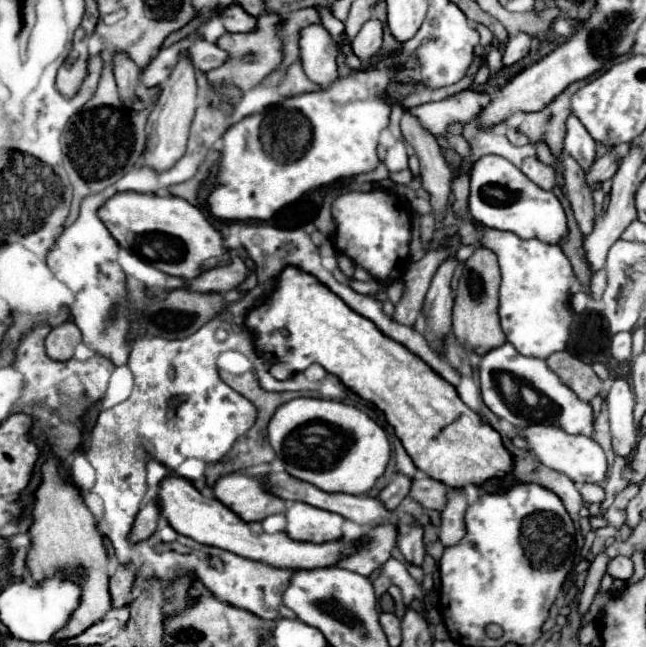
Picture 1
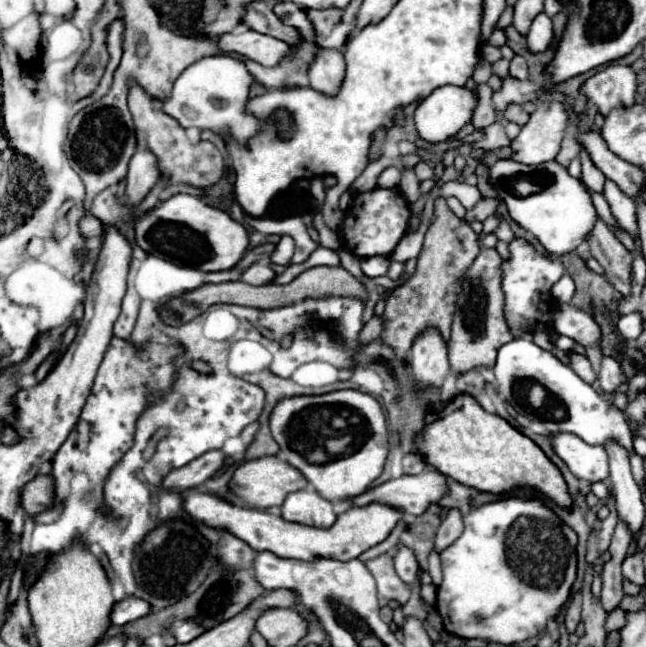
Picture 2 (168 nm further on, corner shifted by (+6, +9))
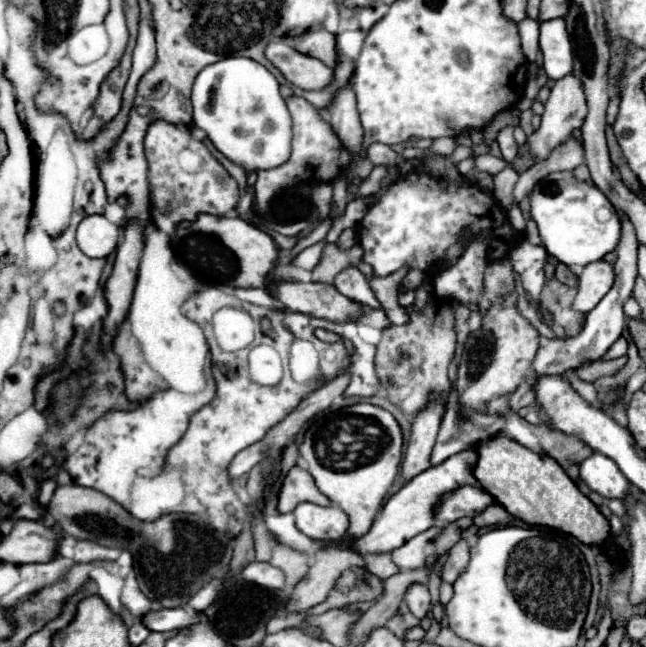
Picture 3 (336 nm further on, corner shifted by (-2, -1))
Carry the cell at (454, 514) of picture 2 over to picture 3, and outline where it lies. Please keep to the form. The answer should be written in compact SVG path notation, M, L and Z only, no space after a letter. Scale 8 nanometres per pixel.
M460 540L460 542L448 552L448 558L446 558L444 568L442 568L442 580L454 584L456 578L466 570L468 560L470 560L468 544L466 544L466 540Z

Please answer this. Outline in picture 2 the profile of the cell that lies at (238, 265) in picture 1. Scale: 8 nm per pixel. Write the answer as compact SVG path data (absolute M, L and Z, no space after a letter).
M254 262L250 268L246 268L242 272L242 282L262 286L262 284L268 284L274 276L276 274L270 270L270 266L266 262Z

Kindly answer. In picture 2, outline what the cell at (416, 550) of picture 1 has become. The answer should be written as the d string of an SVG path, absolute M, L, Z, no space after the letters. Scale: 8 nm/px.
M398 544L396 552L394 552L394 566L396 566L398 576L400 576L406 584L416 582L418 576L420 576L420 568L418 568L416 556L414 556L412 548L408 548L406 544Z

